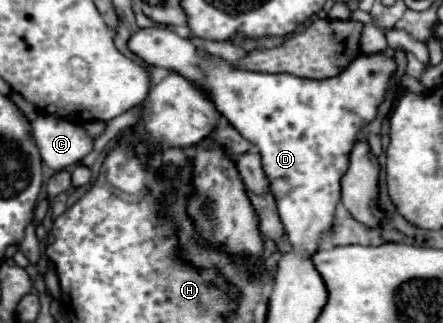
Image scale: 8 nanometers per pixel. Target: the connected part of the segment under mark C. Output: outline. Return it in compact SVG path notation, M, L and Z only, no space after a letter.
M44 114L32 120L30 126L42 162L52 170L70 168L92 150L92 138L86 130L68 120Z

